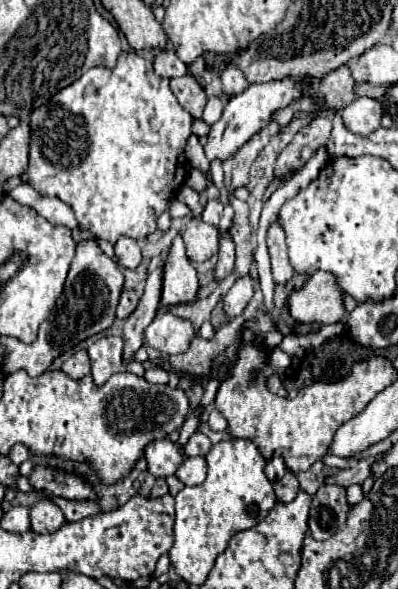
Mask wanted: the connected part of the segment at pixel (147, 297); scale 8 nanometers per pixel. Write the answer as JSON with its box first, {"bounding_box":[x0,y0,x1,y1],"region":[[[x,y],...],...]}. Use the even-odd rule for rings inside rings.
{"bounding_box":[124,267,162,361],"region":[[[162,267],[154,269],[148,273],[146,285],[144,285],[144,293],[138,301],[138,307],[134,309],[134,313],[130,313],[130,317],[124,323],[124,361],[132,361],[134,351],[142,345],[142,337],[144,337],[144,329],[152,323],[152,319],[156,317],[158,309],[160,309],[160,295],[162,295]]]}

